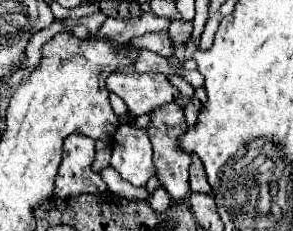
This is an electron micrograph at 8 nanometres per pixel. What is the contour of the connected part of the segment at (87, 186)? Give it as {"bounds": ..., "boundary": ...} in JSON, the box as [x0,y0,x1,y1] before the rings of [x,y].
{"bounds":[55,134,107,198],"boundary":[[[73,134],[65,140],[63,160],[55,178],[55,196],[69,198],[79,194],[101,194],[107,184],[91,170],[95,160],[95,140],[89,136]]]}

